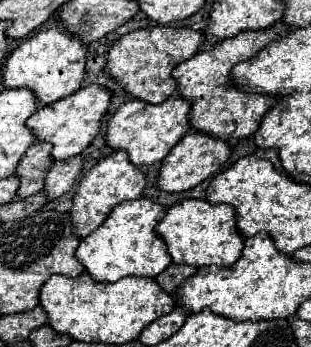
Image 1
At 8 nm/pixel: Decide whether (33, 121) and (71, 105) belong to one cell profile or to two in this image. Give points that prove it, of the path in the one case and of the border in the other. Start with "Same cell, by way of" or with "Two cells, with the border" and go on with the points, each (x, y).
Same cell, by way of (54, 118)

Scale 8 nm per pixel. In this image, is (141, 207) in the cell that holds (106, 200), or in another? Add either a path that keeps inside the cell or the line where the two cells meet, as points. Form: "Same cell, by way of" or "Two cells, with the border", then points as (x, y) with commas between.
Two cells, with the border (81, 239), (86, 238), (96, 228), (104, 224), (110, 212), (118, 204), (143, 197)

